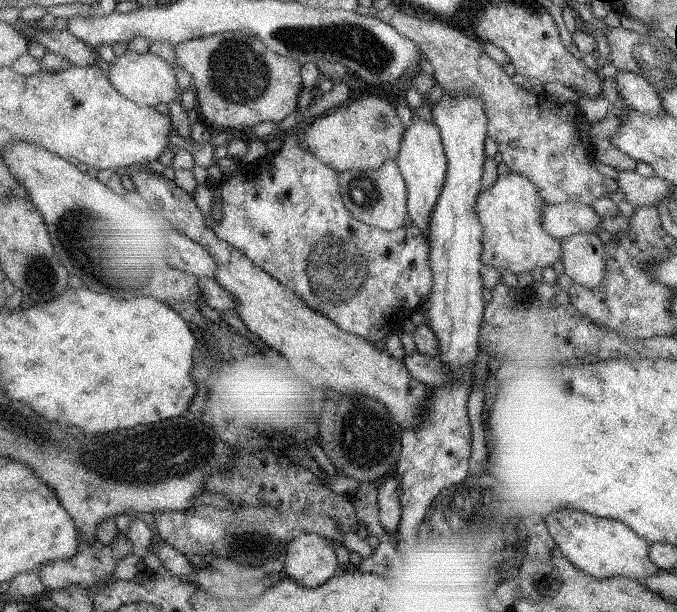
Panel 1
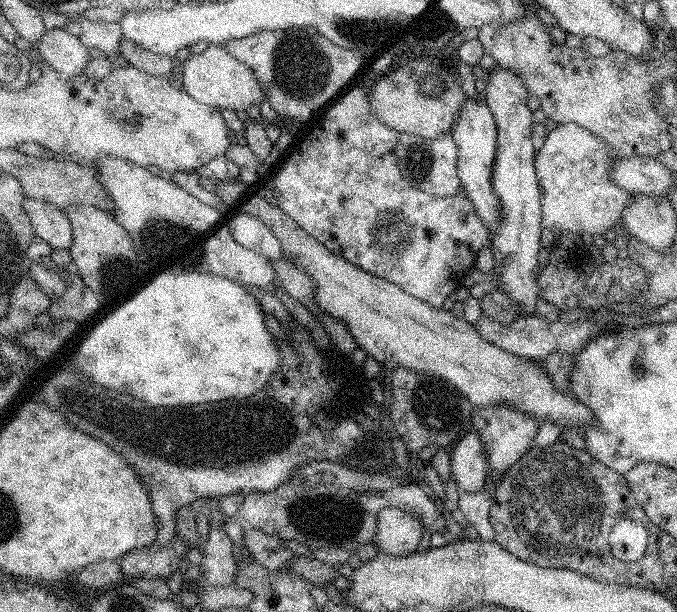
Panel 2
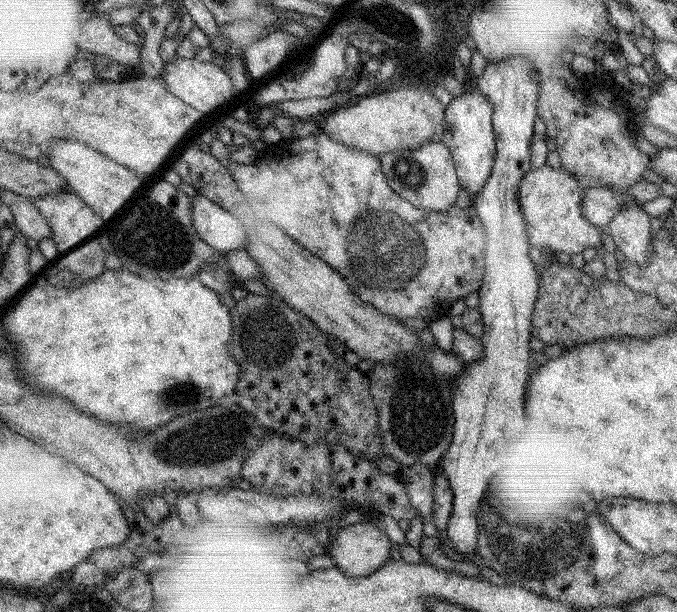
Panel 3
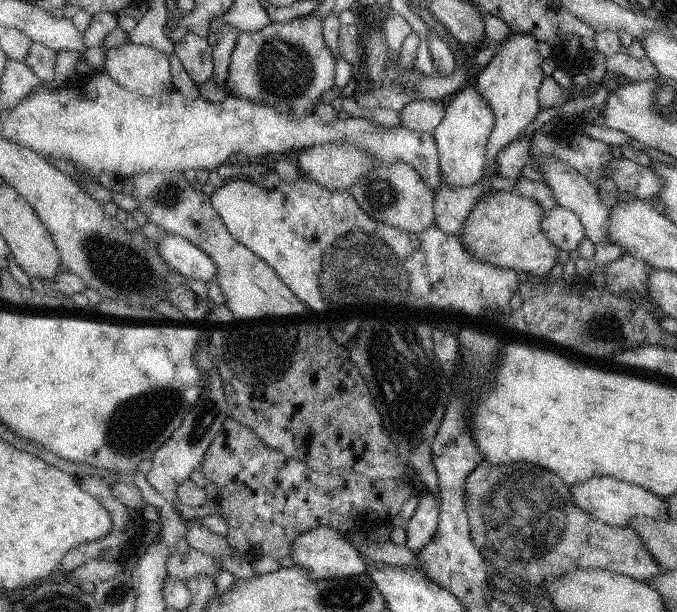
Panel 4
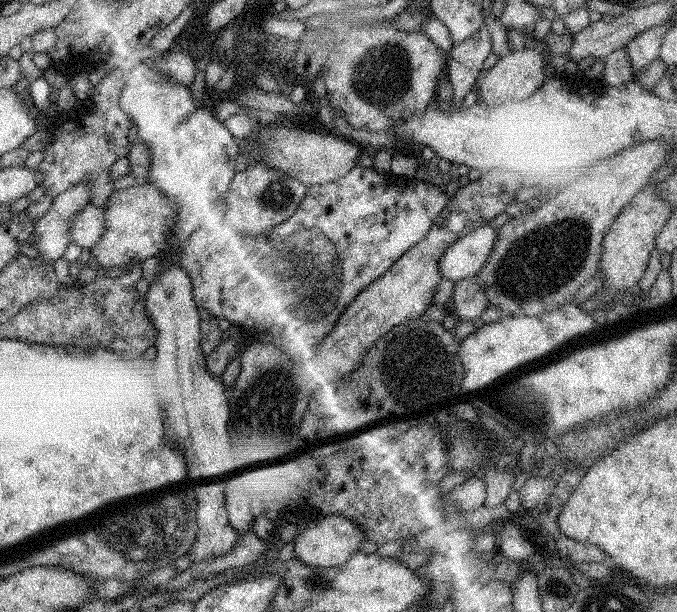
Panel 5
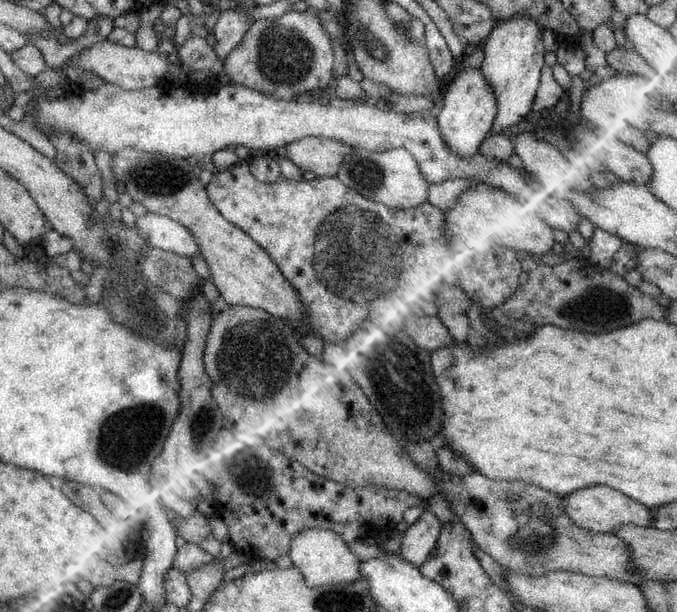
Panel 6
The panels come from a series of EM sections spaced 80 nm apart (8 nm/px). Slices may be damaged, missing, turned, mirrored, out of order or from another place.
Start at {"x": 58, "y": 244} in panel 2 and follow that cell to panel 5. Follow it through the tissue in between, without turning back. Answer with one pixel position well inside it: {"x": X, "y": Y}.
{"x": 665, "y": 240}

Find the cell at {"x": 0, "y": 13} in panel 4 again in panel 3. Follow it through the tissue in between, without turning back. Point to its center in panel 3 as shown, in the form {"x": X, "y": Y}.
{"x": 97, "y": 36}

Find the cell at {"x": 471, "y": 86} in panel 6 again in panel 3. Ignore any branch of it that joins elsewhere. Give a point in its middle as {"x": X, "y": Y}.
{"x": 468, "y": 122}

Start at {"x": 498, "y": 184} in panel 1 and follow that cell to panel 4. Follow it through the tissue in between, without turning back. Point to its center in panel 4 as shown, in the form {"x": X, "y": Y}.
{"x": 502, "y": 228}

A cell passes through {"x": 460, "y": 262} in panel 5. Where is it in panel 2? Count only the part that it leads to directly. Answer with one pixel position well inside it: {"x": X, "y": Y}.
{"x": 252, "y": 232}

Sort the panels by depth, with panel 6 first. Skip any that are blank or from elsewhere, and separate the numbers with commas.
6, 4, 5, 3, 1, 2

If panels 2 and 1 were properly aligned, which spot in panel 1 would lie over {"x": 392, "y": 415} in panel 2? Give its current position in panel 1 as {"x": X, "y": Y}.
{"x": 321, "y": 445}

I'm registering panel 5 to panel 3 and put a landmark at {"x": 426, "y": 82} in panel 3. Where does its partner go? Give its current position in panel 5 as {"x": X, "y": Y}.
{"x": 250, "y": 111}

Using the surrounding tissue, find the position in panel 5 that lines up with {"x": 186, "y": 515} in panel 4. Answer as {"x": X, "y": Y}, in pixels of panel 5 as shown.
{"x": 485, "y": 507}

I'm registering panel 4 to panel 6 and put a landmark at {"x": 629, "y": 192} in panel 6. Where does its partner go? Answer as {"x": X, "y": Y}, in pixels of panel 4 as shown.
{"x": 624, "y": 204}

